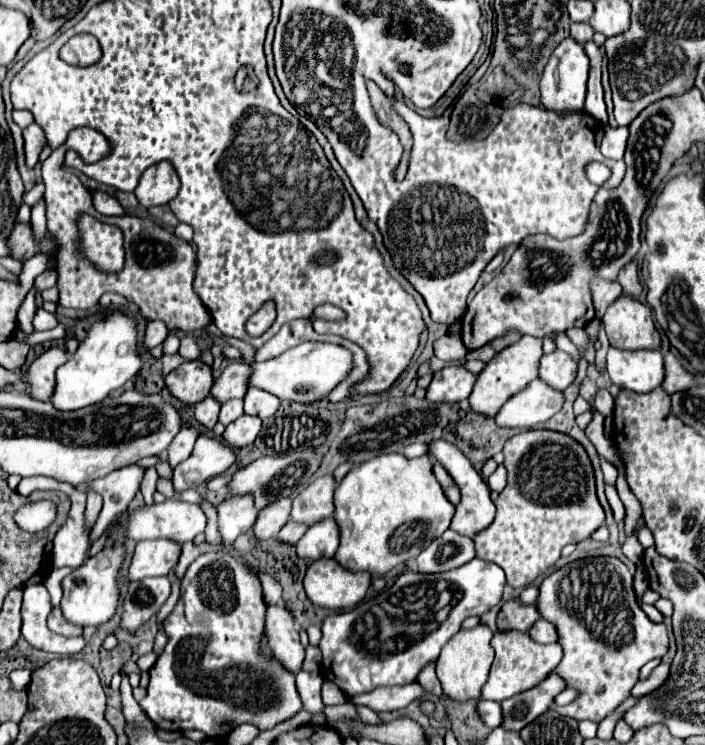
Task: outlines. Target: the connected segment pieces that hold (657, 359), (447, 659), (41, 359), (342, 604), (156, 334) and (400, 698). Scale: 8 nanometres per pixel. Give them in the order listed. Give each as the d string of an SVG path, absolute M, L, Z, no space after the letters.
M609 347L607 373L617 387L625 387L637 393L649 393L657 389L665 379L661 351L623 351Z
M479 623L473 629L457 631L457 635L453 635L445 643L445 647L437 659L435 673L437 673L437 679L441 681L443 693L447 697L451 697L455 701L469 701L469 699L477 699L481 695L481 687L485 685L487 675L489 675L489 667L493 663L491 637L493 637L493 631L487 625Z
M53 347L39 355L27 371L27 381L31 389L31 397L39 401L47 401L55 389L55 371L67 361L67 351Z
M317 559L309 563L305 575L307 597L325 609L353 609L371 587L369 573L343 569L335 559Z
M149 321L147 331L145 331L145 345L147 345L147 349L153 349L153 347L161 345L165 341L167 333L169 333L169 329L167 329L167 325L163 321Z
M409 683L403 687L379 687L371 693L357 695L353 699L355 705L365 705L377 713L383 711L401 711L413 701L421 701L427 695L427 691L419 683Z

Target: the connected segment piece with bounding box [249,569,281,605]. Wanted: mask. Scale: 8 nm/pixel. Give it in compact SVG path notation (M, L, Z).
M249 569L249 571L253 571L253 575L261 581L265 603L267 603L267 605L277 603L277 601L281 599L281 585L279 585L269 573L265 573L265 571L261 571L261 569L257 569L257 571L255 571L255 569Z

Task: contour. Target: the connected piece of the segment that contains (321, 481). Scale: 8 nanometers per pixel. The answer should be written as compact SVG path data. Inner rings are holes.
M323 475L315 479L297 497L293 497L291 519L313 525L325 517L331 517L335 511L333 505L335 489L337 489L337 481L333 475Z

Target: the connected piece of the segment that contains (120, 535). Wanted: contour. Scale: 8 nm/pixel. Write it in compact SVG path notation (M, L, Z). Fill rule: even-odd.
M167 499L165 503L155 503L153 507L143 507L139 511L135 511L133 515L127 515L127 525L119 523L113 531L111 531L111 539L113 541L127 541L127 539L135 539L135 541L143 541L143 539L171 539L177 543L185 543L185 541L193 541L199 533L205 533L207 521L205 521L205 513L199 505L191 505L191 503L181 503L181 501L171 501Z

